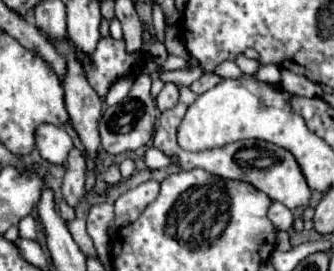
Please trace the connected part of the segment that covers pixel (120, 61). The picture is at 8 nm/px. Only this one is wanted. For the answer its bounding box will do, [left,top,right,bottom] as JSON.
[85,36,141,96]

